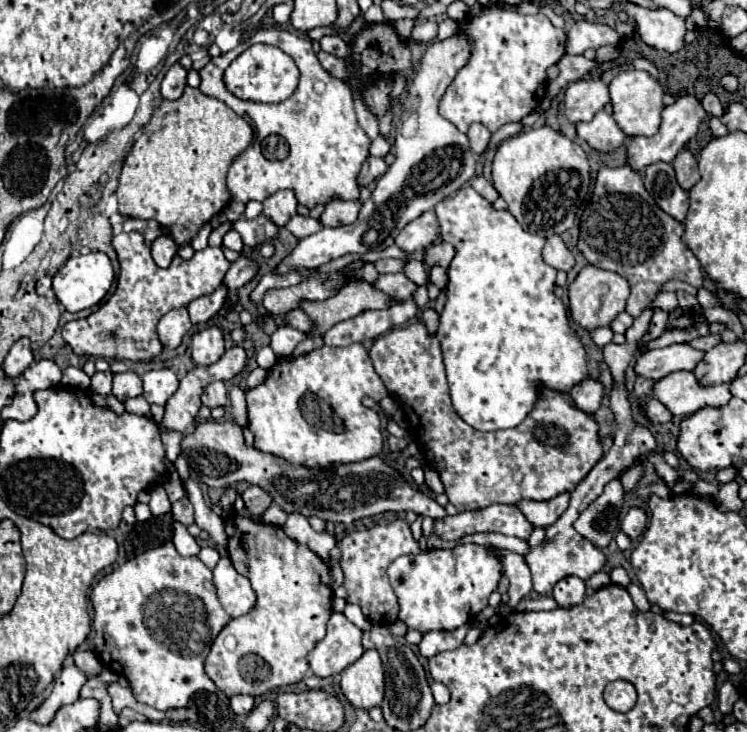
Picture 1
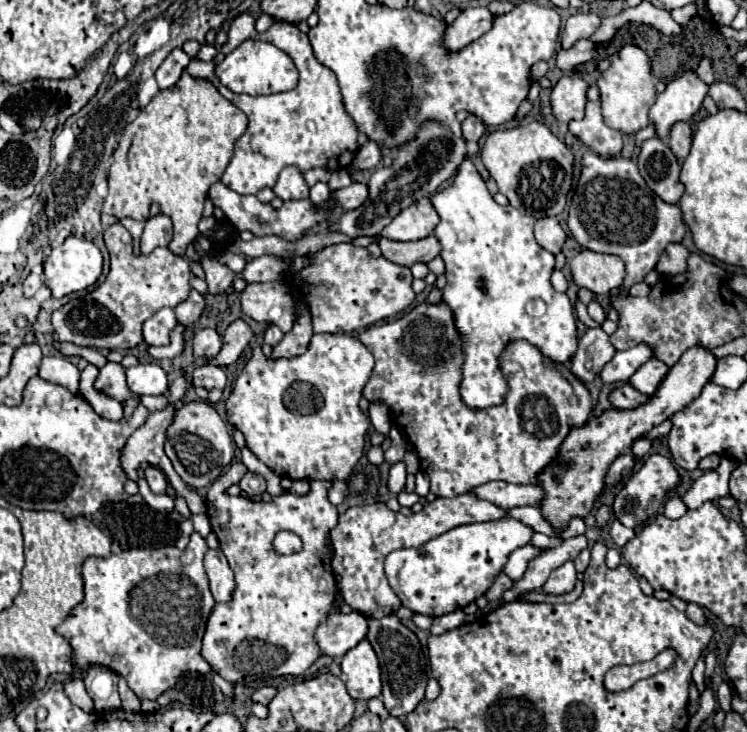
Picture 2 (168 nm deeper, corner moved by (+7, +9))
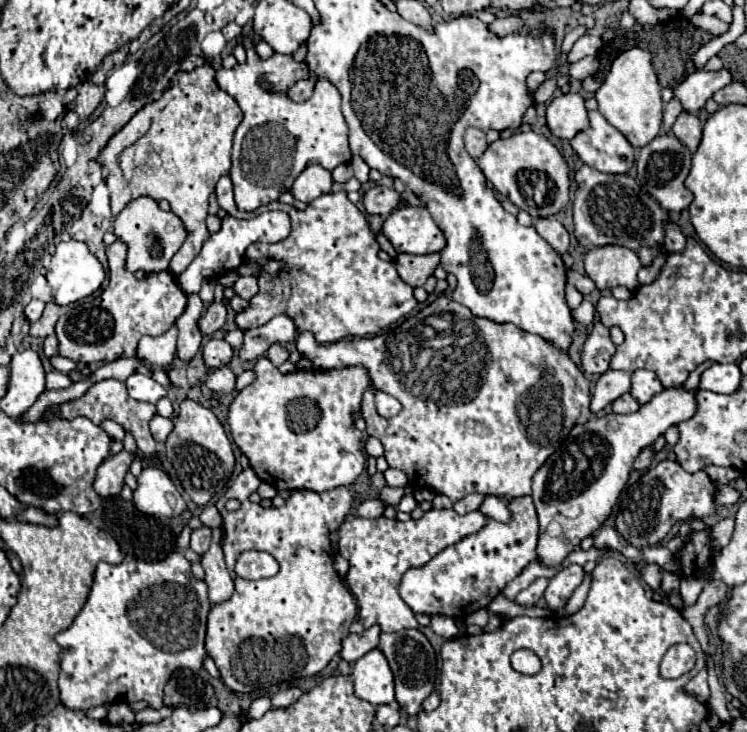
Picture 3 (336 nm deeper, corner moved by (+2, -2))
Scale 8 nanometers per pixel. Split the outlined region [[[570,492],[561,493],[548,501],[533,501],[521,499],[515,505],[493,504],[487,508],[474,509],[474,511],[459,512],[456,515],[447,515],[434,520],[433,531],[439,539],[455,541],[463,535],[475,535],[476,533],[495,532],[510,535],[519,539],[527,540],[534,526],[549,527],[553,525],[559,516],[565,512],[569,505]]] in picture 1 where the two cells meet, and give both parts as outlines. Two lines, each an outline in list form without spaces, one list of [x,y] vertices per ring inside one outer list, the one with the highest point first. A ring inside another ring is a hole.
[[[566,492],[553,497],[553,499],[548,499],[548,501],[521,499],[514,506],[519,509],[520,513],[523,513],[531,525],[549,527],[565,512],[569,505],[569,500],[570,492]]]
[[[493,504],[487,508],[459,512],[434,520],[433,531],[439,539],[455,541],[463,535],[495,532],[527,540],[534,525],[513,505]]]

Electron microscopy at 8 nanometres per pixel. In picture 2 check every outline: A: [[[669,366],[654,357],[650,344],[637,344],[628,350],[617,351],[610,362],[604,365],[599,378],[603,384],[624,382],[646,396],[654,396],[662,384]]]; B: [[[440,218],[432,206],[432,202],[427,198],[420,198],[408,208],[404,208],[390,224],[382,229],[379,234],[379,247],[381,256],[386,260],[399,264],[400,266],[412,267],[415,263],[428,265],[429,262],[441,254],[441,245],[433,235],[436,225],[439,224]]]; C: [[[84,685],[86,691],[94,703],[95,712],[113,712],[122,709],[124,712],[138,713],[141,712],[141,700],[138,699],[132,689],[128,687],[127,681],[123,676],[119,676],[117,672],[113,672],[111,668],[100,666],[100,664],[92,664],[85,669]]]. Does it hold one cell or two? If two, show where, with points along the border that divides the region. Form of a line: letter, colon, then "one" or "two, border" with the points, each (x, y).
A: two, border (654, 358), (650, 357), (628, 379), (629, 382)
B: two, border (432, 235), (408, 241), (388, 239), (386, 237), (380, 238)
C: two, border (119, 676), (116, 686), (121, 708)

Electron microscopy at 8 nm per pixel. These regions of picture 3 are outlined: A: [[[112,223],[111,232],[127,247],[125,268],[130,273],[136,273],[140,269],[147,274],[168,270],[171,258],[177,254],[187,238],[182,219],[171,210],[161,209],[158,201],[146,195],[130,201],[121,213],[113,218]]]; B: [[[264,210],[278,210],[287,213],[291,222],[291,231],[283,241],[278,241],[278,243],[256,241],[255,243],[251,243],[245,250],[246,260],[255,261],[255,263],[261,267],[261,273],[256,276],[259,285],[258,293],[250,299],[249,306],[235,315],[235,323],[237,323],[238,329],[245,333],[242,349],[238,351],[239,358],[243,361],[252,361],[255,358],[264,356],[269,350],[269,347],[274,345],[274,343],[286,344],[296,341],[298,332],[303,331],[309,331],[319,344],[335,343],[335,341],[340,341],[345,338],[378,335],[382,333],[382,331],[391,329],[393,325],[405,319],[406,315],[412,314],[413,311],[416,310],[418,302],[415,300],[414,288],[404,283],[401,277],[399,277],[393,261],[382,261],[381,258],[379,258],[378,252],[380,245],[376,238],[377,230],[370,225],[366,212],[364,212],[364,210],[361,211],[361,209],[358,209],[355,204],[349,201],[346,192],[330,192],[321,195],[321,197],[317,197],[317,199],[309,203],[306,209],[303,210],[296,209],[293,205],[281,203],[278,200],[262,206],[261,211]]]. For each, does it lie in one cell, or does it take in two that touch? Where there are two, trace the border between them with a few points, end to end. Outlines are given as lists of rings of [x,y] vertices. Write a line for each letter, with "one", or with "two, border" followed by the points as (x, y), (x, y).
A: one
B: two, border (244, 331), (266, 323), (277, 314), (286, 314), (298, 331)

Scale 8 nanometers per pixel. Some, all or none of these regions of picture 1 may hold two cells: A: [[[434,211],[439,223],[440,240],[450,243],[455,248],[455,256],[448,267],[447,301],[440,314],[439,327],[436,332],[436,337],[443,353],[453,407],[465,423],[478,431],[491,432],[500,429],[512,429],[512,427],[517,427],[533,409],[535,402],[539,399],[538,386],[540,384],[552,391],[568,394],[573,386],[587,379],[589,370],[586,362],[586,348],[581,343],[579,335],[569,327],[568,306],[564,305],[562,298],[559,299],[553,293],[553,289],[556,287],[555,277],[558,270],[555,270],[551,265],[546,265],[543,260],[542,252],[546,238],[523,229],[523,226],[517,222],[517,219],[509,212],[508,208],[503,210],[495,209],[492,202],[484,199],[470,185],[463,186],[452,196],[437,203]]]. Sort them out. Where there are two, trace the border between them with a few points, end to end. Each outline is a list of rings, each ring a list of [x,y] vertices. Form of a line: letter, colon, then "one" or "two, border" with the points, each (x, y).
A: one

